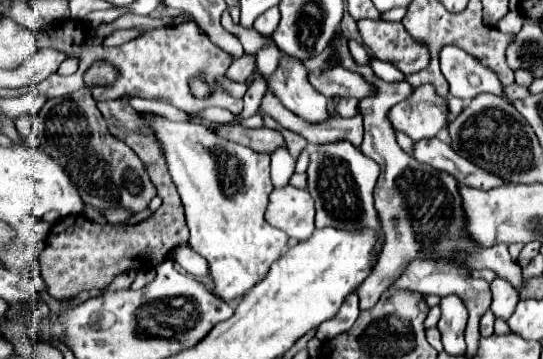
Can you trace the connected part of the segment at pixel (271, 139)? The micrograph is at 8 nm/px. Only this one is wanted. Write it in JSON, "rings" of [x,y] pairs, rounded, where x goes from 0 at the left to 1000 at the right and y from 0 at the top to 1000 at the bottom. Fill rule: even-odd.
{"rings":[[[354,331],[354,337],[368,343],[376,354],[387,354],[405,382],[420,382],[424,393],[435,393],[435,398],[453,404],[453,409],[479,421],[479,426],[501,426],[508,409],[523,404],[519,376],[505,359],[490,359],[490,354],[453,359],[446,348],[401,348],[401,343],[390,343],[379,331]]]}

